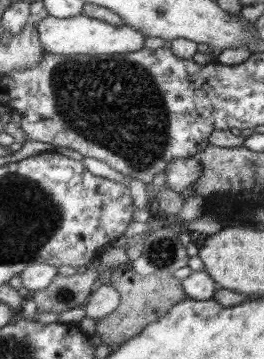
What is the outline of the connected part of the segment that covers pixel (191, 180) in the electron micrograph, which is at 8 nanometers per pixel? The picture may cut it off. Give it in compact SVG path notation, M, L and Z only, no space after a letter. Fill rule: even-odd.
M195 155L173 160L163 172L167 175L167 187L181 194L185 189L191 190L199 181L202 167L198 155Z

